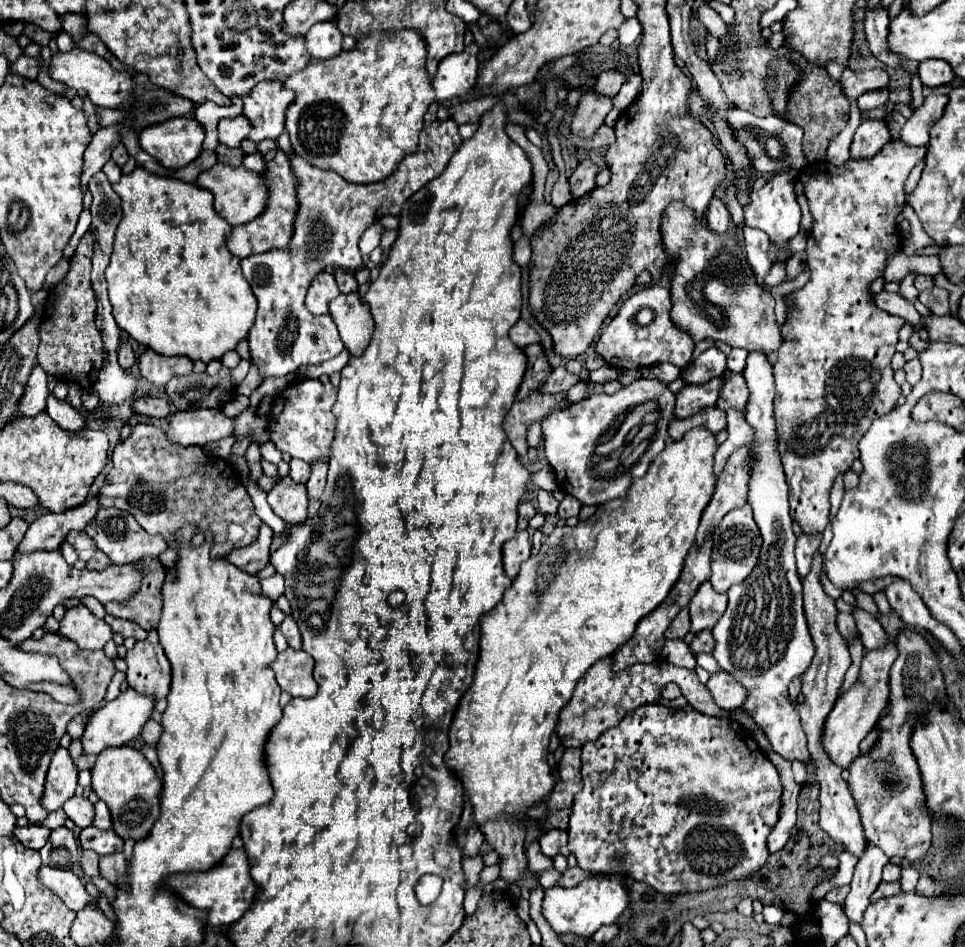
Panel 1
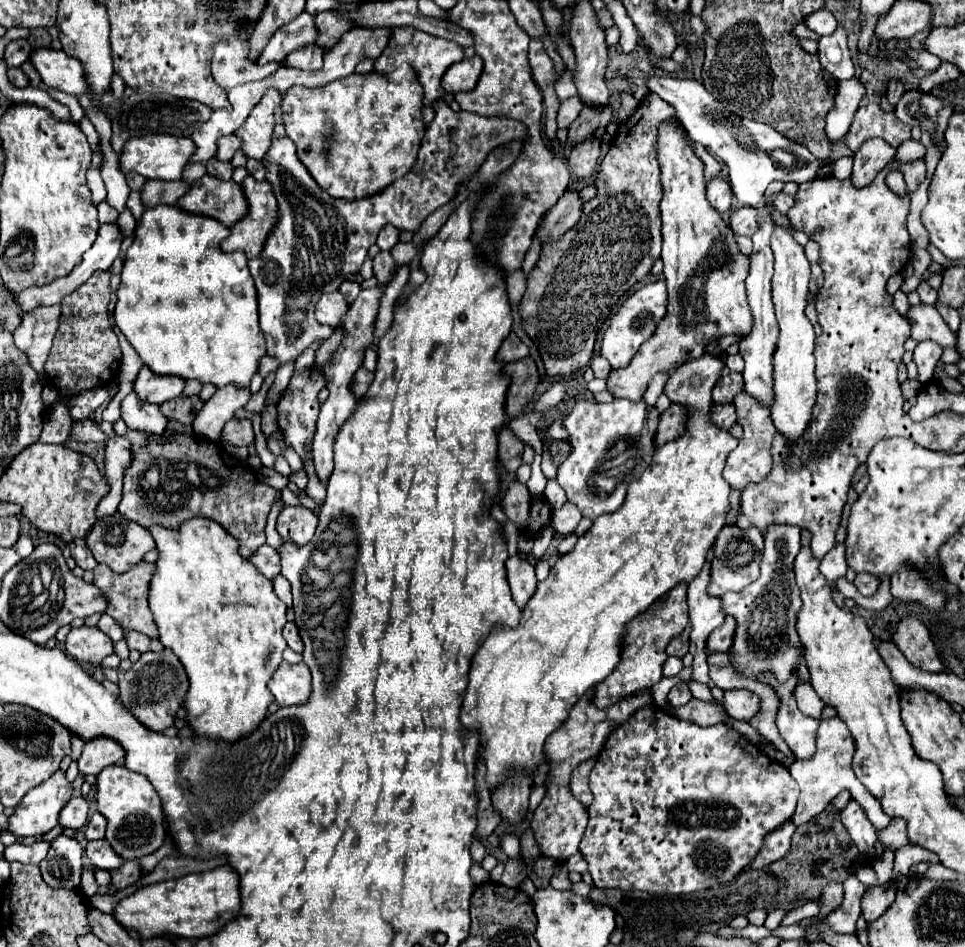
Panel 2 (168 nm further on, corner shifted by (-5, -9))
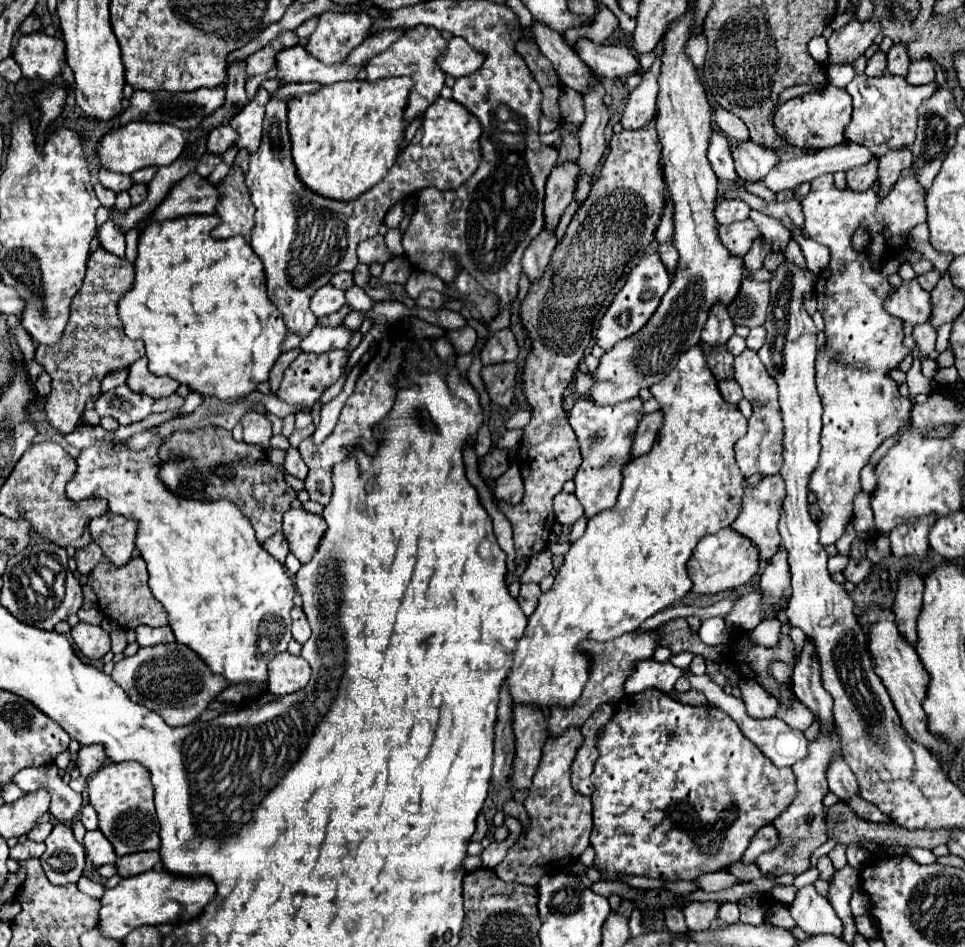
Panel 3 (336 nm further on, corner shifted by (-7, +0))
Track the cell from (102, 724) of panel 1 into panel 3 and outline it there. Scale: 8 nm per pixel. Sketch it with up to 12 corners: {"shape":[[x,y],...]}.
{"shape":[[103,745],[81,747],[77,769],[93,775],[107,761]]}

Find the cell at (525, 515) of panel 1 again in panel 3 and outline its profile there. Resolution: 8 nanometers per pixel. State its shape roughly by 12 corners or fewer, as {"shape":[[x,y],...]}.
{"shape":[[519,467],[495,481],[493,495],[507,503],[519,503],[525,495]]}

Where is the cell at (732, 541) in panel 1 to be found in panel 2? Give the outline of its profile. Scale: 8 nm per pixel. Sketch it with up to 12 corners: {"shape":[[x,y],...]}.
{"shape":[[725,526],[715,538],[709,596],[759,578],[763,534]]}

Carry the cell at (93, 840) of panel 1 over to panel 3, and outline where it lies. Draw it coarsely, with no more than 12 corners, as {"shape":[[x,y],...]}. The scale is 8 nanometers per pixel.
{"shape":[[99,829],[83,837],[93,867],[115,863],[117,855]]}

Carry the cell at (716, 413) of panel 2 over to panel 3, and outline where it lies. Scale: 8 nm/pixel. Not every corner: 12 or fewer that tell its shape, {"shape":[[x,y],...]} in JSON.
{"shape":[[735,379],[719,381],[719,389],[729,403],[743,397]]}

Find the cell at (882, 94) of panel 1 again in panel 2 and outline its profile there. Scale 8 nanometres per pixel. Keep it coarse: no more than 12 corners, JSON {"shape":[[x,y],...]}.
{"shape":[[891,80],[887,100],[895,106],[901,100],[905,86]]}

